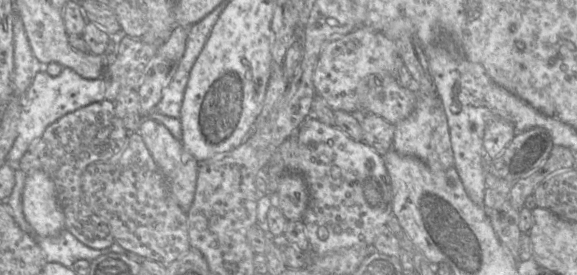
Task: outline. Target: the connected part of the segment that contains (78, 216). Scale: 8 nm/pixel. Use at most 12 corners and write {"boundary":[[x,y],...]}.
{"boundary":[[104,99],[49,125],[16,164],[54,182],[65,229],[88,247],[115,240],[82,175],[117,158],[130,132]]}

